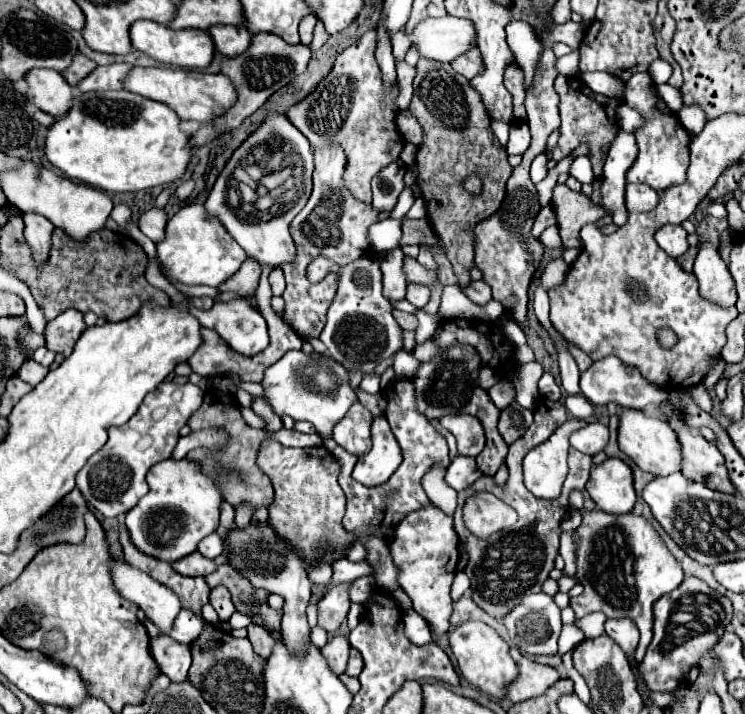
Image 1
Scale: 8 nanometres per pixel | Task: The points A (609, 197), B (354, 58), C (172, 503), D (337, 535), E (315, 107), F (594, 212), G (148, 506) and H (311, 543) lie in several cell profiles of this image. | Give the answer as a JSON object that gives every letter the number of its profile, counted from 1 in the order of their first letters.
{"A":1,"B":2,"C":3,"D":4,"E":2,"F":5,"G":3,"H":4}

